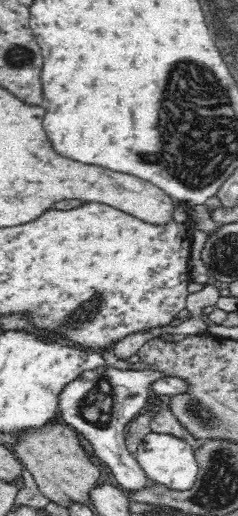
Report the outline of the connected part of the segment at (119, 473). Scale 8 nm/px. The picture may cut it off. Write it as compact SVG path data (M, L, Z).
M111 365L95 366L83 370L75 379L64 385L56 399L57 421L66 424L84 436L112 471L116 480L124 488L136 490L151 480L139 466L134 455L126 449L124 430L148 407L149 384L157 378L166 377L155 370L118 369Z

